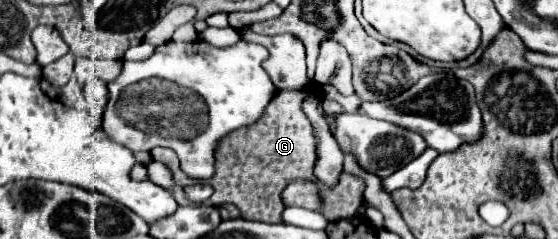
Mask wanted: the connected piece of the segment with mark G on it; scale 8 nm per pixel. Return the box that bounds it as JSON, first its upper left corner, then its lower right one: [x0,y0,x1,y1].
[204,90,316,222]

